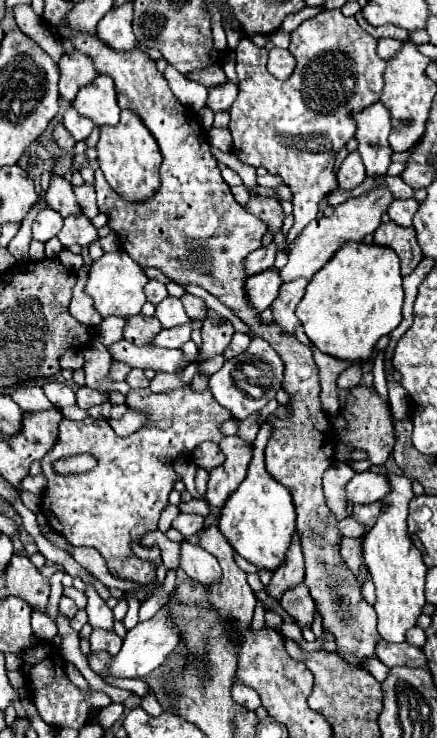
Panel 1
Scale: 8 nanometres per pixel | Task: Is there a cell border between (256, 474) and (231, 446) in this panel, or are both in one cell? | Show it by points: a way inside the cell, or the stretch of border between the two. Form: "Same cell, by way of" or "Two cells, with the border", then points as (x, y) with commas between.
Two cells, with the border (221, 509), (231, 496), (231, 493), (237, 490), (241, 481), (247, 476), (247, 469), (252, 459), (252, 444)

